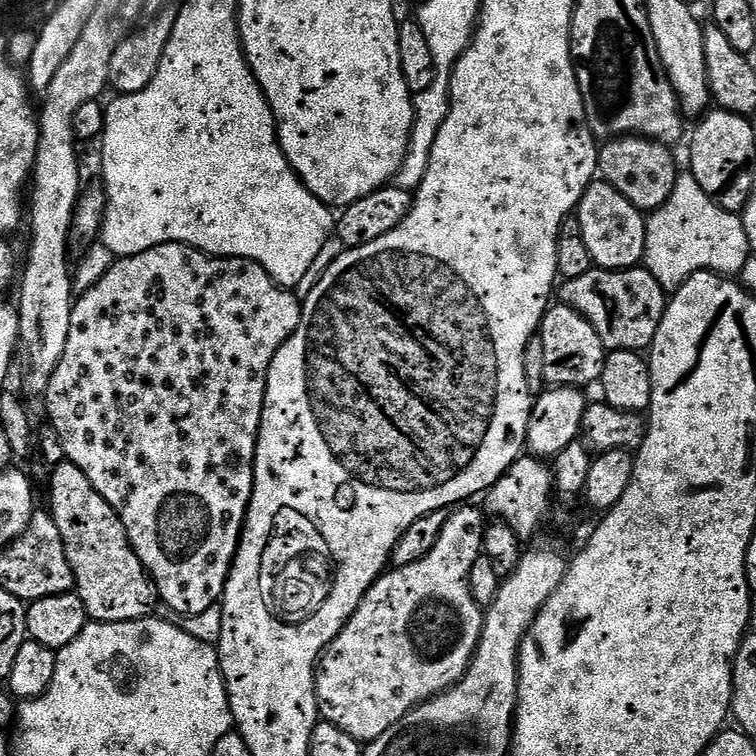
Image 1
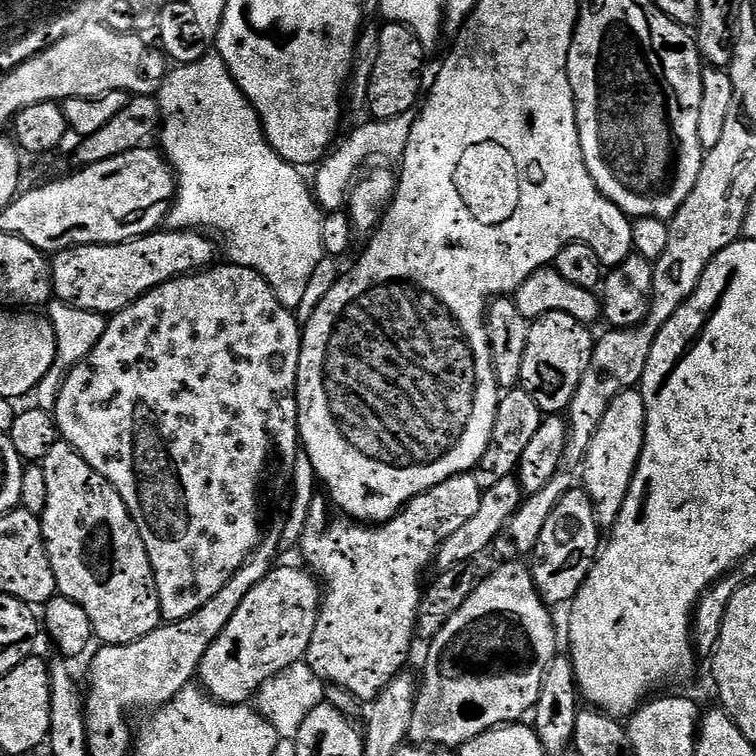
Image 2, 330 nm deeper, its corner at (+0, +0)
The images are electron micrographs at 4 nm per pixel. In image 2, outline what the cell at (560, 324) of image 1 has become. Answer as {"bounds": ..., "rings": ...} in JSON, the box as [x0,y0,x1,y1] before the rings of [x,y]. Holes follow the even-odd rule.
{"bounds":[519,312,594,414],"rings":[[[561,312],[539,316],[529,323],[519,387],[524,388],[534,402],[538,402],[541,413],[560,414],[567,409],[578,382],[582,382],[582,374],[586,374],[586,366],[590,366],[594,343],[592,331],[589,325]]]}

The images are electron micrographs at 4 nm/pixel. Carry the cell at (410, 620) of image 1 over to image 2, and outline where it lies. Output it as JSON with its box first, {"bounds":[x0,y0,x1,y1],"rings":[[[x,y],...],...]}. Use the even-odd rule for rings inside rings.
{"bounds":[299,474,482,702],"rings":[[[471,474],[451,476],[429,492],[415,496],[392,519],[379,526],[365,526],[348,518],[339,518],[329,528],[329,501],[320,494],[314,496],[311,516],[299,547],[312,548],[311,567],[320,568],[319,575],[326,585],[306,657],[320,681],[341,687],[363,702],[370,702],[399,672],[405,671],[407,664],[404,663],[412,652],[412,640],[417,639],[416,619],[422,595],[420,575],[435,561],[442,542],[478,514],[481,495],[482,490]]]}

